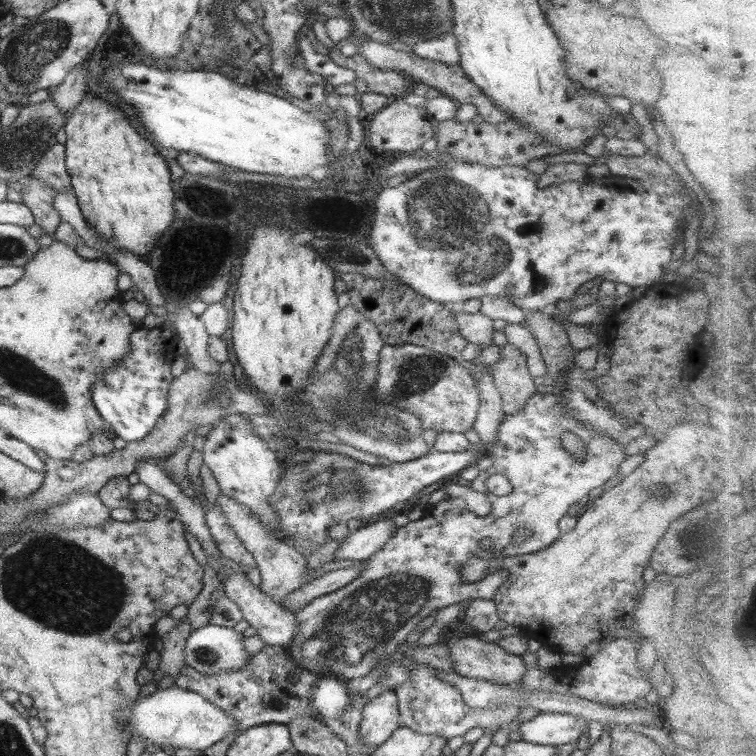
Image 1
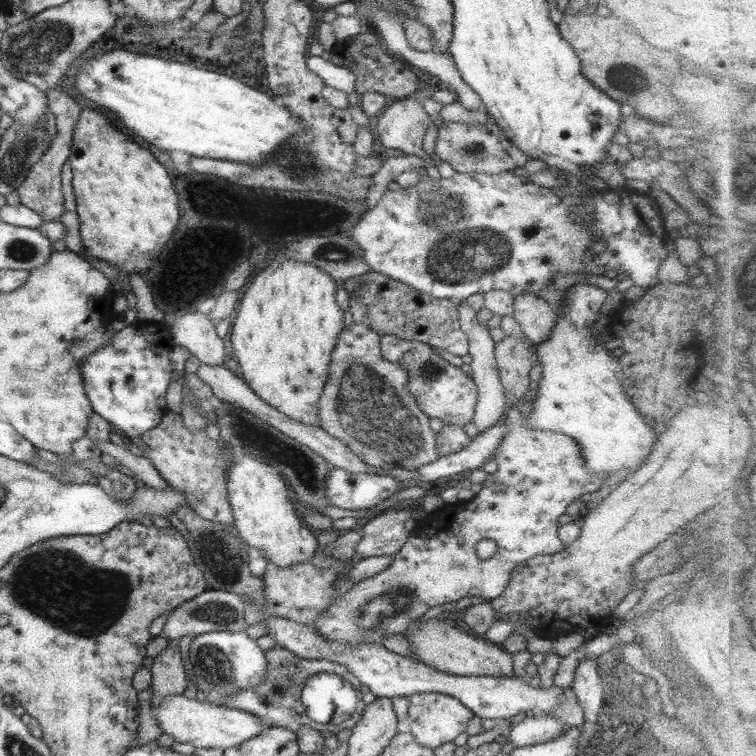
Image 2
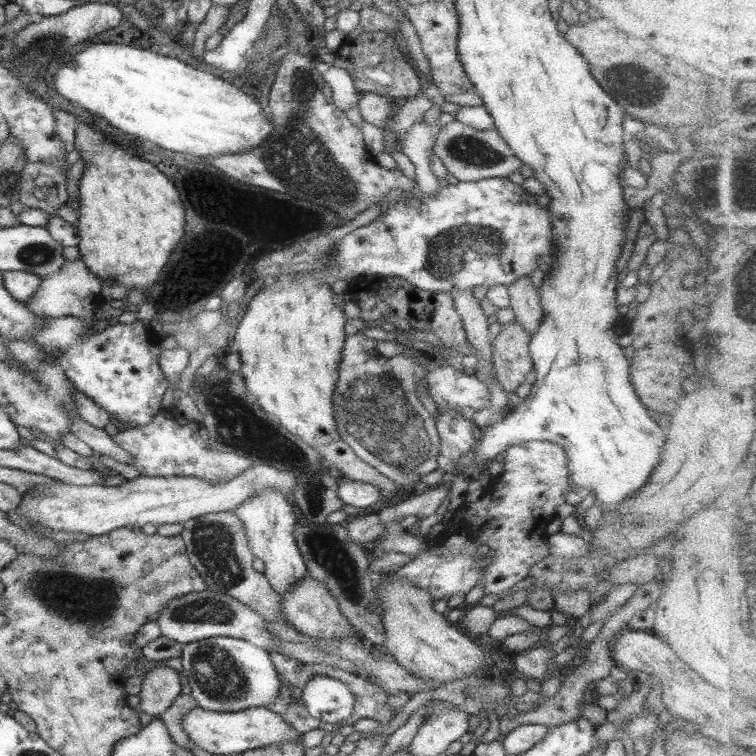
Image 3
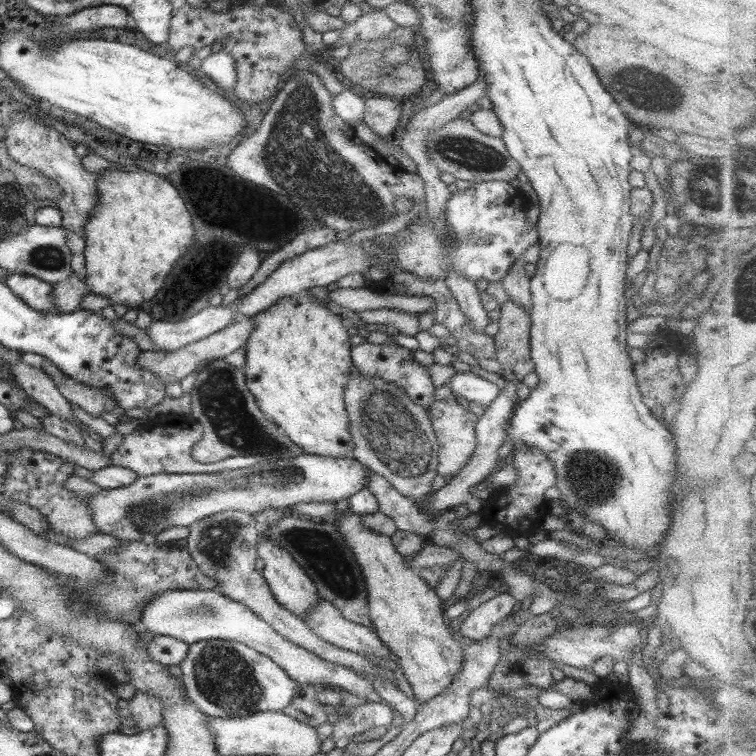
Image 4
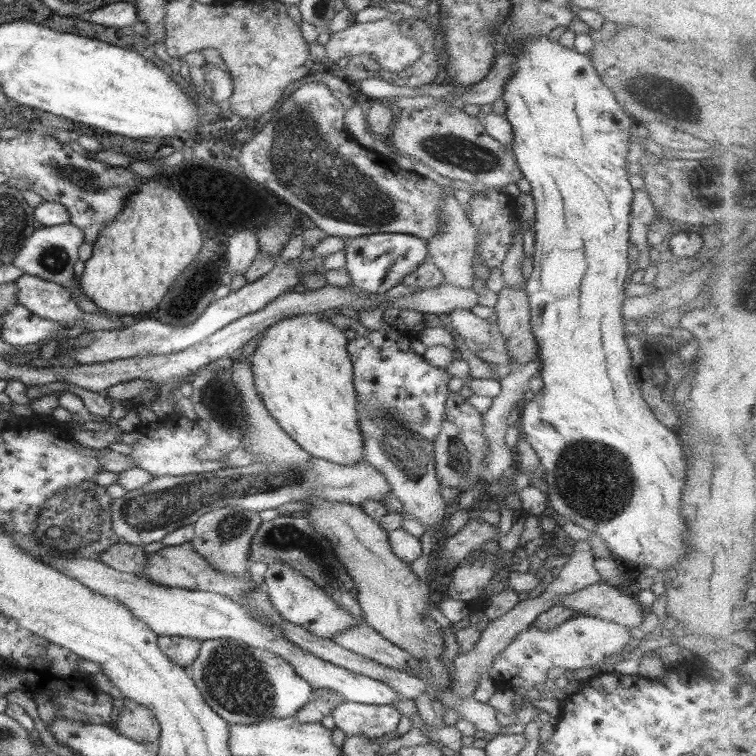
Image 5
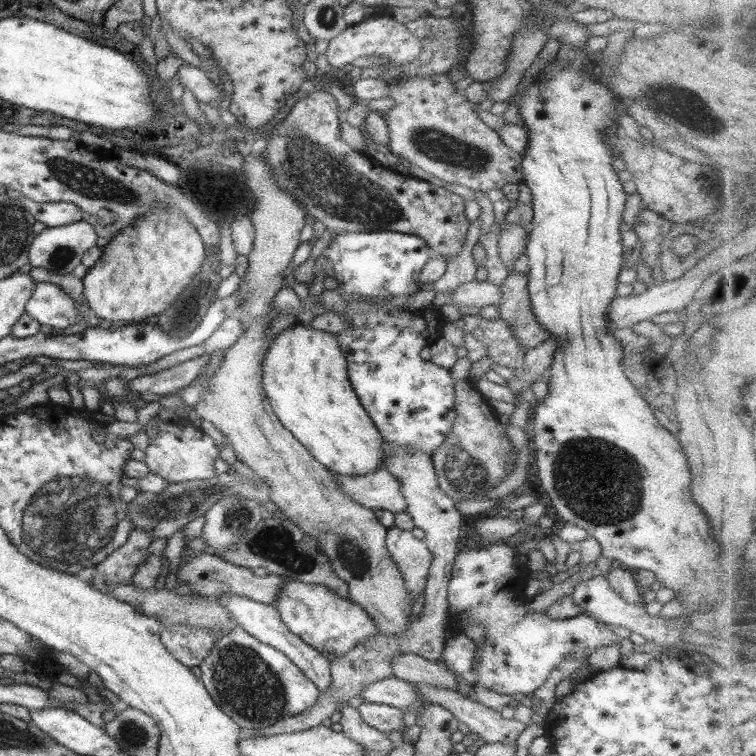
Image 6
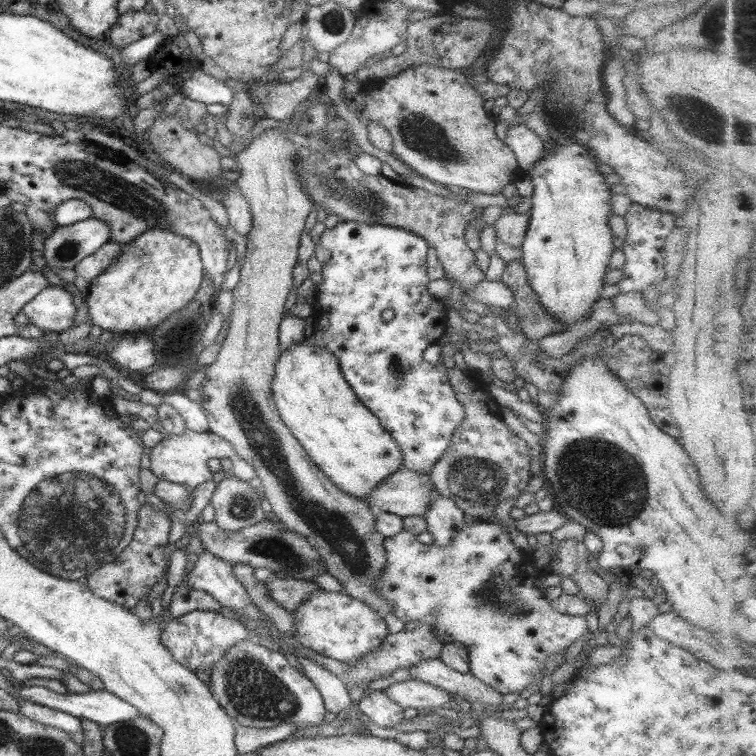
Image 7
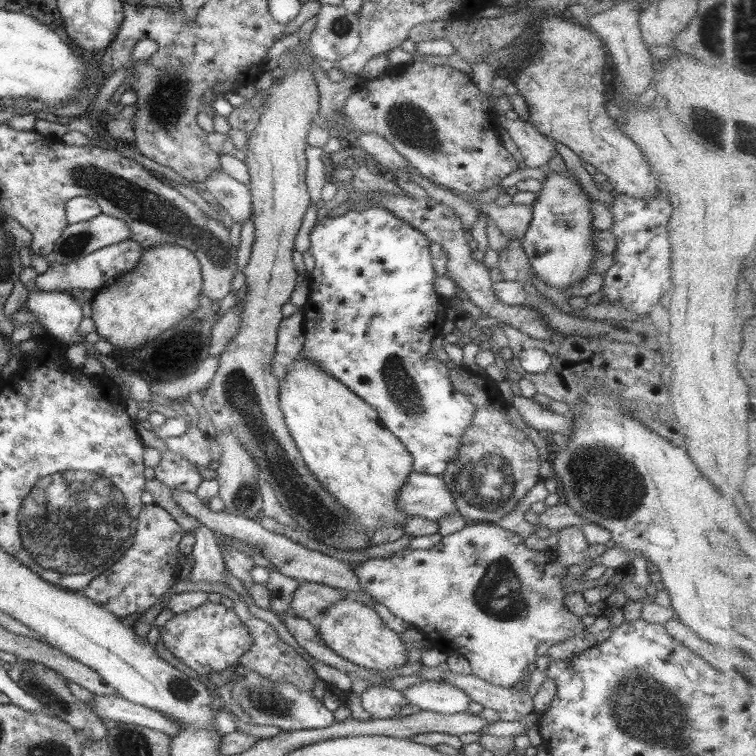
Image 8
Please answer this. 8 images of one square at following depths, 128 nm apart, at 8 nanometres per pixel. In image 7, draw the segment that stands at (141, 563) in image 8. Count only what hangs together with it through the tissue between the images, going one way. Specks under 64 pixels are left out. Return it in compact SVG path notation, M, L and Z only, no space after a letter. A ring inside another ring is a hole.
M145 503L139 510L139 521L130 544L109 563L101 565L96 572L85 579L87 587L100 598L134 610L136 603L143 595L148 594L154 584L168 572L170 564L164 557L165 546L172 522L170 517L162 514L154 505Z

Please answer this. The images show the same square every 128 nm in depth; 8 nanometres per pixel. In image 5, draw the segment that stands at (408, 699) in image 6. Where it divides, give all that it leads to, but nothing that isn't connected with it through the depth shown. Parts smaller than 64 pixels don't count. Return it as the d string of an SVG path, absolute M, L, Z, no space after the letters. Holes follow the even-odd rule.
M60 555L43 558L52 568L64 573L64 576L86 585L96 593L120 601L129 612L144 622L158 636L180 636L191 640L233 639L247 647L261 649L291 664L291 668L314 689L335 691L344 696L346 701L369 705L390 705L399 700L399 695L390 686L378 680L349 672L340 666L313 656L310 652L295 646L269 626L263 626L253 620L242 605L233 598L217 592L197 591L185 588L168 588L134 574L120 572L106 566L96 559L82 557L60 557Z

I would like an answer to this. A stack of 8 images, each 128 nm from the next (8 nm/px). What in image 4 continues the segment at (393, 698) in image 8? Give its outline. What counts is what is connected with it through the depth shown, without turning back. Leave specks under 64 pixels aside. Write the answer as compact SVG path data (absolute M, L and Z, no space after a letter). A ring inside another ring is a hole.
M367 702L356 706L346 718L334 723L331 738L335 748L344 750L353 741L354 735L380 726L388 728L398 721L395 711L388 704Z

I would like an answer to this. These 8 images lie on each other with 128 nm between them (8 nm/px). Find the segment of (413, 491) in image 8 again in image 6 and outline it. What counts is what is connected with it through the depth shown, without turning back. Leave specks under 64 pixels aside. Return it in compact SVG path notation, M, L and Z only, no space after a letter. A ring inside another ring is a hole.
M385 468L376 469L366 475L340 475L333 473L336 484L362 506L371 510L382 509L393 513L406 511L408 502L396 480Z

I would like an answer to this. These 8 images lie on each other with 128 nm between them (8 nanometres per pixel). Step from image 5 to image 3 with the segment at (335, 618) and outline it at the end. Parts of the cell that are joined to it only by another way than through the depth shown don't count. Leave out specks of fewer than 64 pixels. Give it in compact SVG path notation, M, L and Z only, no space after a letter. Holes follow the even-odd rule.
M268 487L262 493L248 497L232 511L244 524L252 554L264 562L263 574L272 585L272 589L280 596L286 595L296 583L300 583L306 577L307 571L305 558L300 553L294 537L294 524L297 524L299 519L296 506L282 491Z

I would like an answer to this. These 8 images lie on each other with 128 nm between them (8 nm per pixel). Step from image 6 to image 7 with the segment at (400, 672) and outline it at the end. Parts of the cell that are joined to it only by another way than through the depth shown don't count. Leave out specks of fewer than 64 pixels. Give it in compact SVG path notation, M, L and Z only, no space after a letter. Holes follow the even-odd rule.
M439 659L422 660L409 668L411 680L418 680L440 688L446 693L460 695L468 702L502 706L503 697L494 688L483 684L471 673L460 673Z

